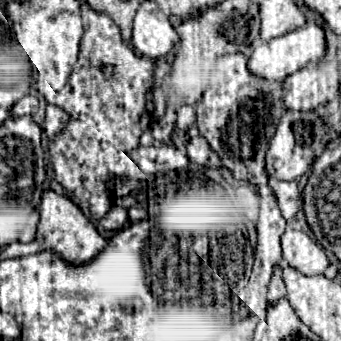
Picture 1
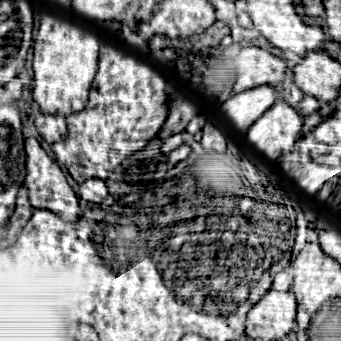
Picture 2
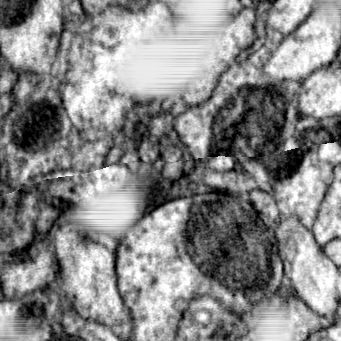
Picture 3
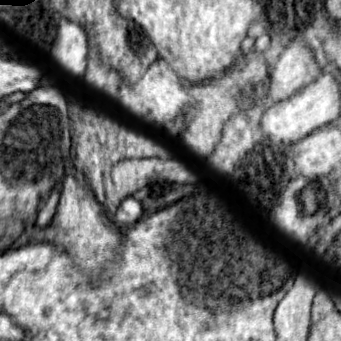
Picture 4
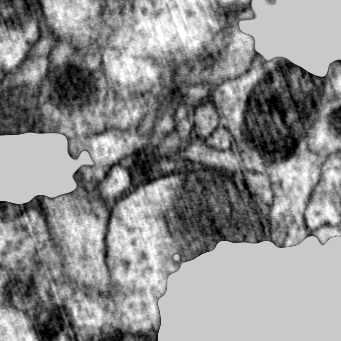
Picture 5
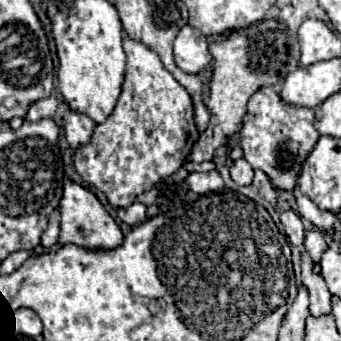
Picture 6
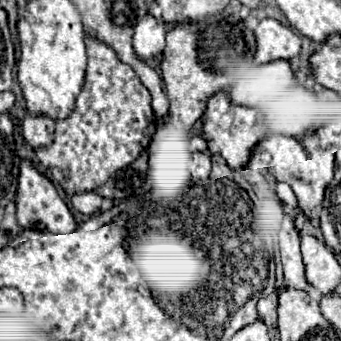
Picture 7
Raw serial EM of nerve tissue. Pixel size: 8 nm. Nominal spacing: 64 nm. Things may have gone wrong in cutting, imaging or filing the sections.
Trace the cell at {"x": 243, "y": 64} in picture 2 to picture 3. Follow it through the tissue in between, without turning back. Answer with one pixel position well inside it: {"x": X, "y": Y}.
{"x": 292, "y": 8}

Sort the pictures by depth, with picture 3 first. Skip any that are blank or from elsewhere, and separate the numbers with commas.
3, 5, 4, 1, 6, 7, 2

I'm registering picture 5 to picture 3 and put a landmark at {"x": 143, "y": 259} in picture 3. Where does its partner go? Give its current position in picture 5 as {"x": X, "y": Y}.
{"x": 133, "y": 233}

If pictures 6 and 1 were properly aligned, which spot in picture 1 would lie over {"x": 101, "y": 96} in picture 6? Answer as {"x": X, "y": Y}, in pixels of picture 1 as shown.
{"x": 60, "y": 70}

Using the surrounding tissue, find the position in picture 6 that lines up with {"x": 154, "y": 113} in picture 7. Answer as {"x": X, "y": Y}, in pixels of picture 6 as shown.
{"x": 197, "y": 119}

